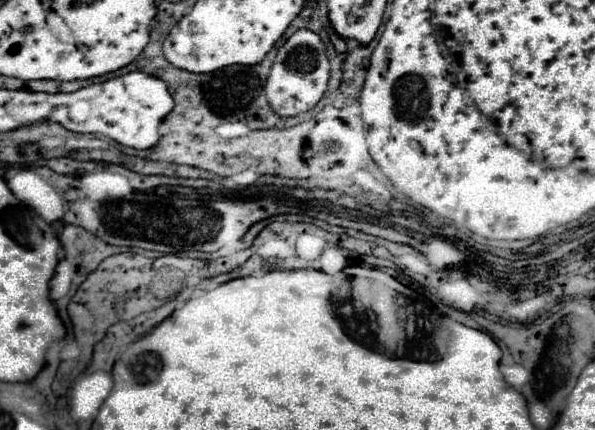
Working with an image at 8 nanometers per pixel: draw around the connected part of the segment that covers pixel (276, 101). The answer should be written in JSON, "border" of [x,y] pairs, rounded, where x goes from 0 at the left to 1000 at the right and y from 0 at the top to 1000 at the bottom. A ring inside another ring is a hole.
{"border":[[[504,67],[464,123],[461,151],[444,202],[450,244],[471,272],[497,272],[511,258],[521,258],[550,209],[553,179],[555,147],[548,137],[541,91],[528,72]]]}

